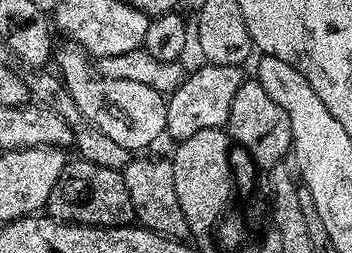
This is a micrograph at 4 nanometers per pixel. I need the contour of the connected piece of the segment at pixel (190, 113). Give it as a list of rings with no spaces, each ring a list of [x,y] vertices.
[[[202,63],[191,77],[189,74],[179,89],[169,94],[166,102],[166,133],[171,137],[171,142],[188,139],[188,135],[196,135],[196,131],[223,128],[232,111],[236,91],[240,91],[242,86],[242,72],[243,70],[236,65]]]

